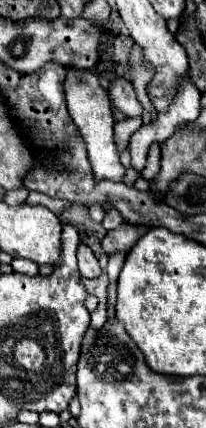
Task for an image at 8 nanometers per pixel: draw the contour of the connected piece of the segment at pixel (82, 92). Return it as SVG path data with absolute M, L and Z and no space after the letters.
M70 69L64 81L64 93L66 93L66 103L68 103L68 113L76 127L80 129L80 135L84 137L86 149L88 149L88 161L92 165L96 181L116 181L122 183L126 169L120 163L120 153L114 141L114 117L112 117L112 103L108 93L100 87L98 77L90 71L78 71Z

